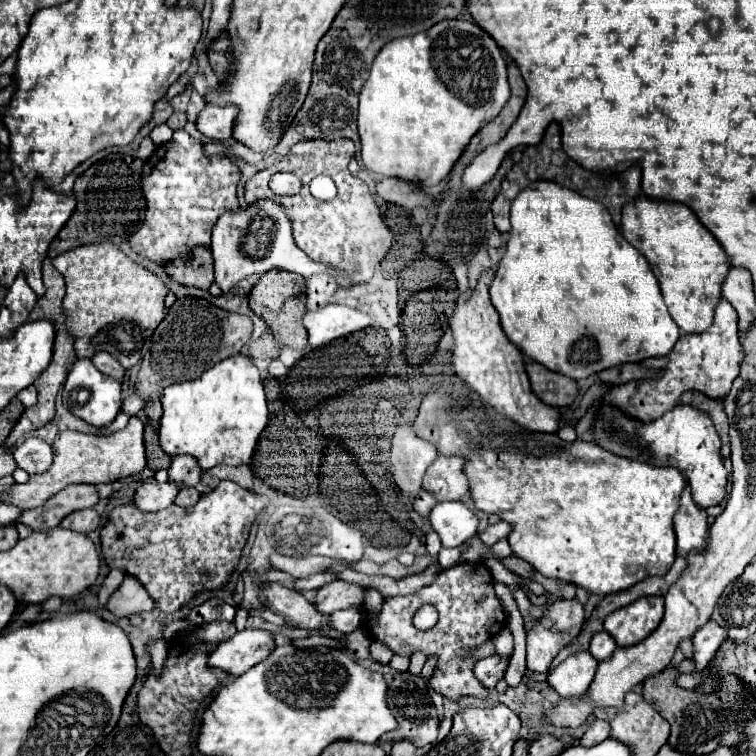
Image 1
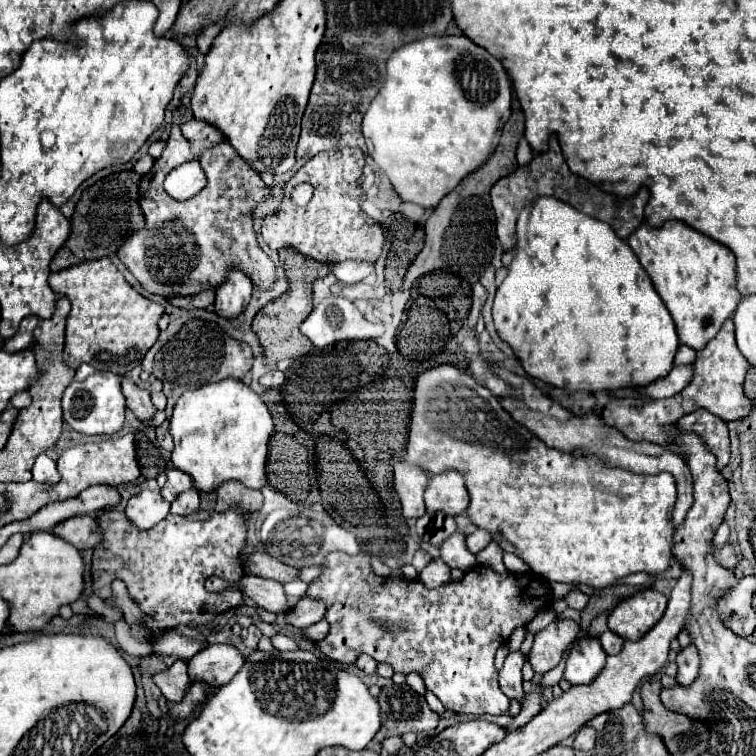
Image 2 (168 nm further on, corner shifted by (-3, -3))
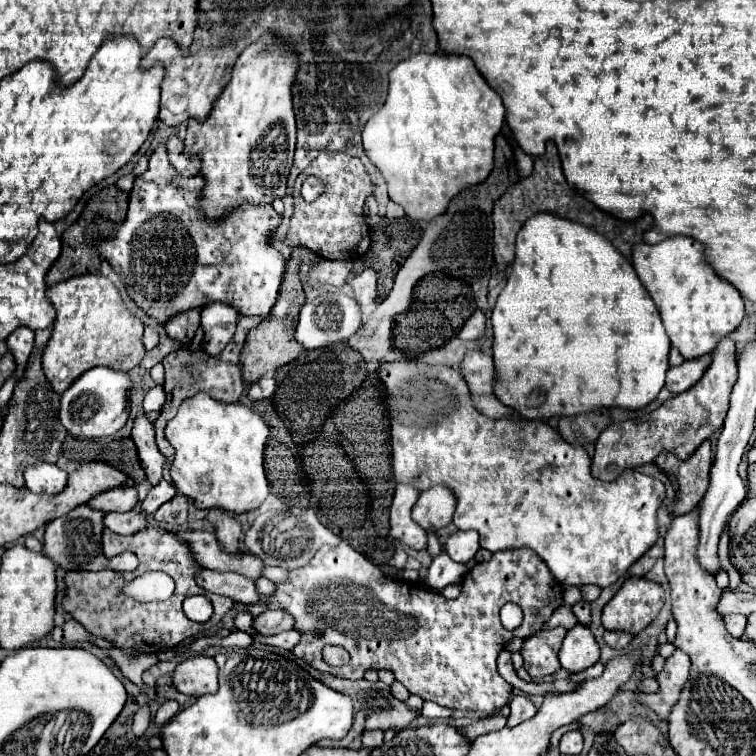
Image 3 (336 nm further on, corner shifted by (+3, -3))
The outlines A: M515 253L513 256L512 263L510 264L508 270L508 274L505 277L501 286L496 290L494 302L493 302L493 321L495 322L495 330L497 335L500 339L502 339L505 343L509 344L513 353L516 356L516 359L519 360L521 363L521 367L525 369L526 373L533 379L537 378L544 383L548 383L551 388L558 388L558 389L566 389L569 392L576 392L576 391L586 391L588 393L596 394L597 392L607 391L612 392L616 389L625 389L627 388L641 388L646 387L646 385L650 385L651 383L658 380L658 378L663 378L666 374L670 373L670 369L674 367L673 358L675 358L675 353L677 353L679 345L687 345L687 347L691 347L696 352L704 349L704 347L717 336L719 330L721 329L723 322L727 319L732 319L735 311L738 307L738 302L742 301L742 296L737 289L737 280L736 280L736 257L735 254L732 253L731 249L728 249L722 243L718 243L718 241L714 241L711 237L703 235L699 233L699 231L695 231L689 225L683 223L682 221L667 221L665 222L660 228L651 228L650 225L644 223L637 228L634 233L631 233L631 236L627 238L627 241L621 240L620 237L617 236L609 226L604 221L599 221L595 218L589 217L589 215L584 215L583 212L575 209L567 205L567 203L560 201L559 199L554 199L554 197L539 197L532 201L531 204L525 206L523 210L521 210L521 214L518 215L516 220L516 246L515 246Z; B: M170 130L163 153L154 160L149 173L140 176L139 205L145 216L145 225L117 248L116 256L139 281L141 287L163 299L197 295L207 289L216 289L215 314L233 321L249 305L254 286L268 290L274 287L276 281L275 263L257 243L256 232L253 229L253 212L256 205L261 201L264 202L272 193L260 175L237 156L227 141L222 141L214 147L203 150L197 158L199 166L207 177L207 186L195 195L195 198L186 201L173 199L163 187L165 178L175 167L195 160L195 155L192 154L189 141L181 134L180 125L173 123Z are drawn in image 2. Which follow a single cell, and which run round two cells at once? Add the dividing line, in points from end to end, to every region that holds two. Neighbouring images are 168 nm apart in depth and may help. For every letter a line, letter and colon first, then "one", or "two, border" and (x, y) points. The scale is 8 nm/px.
A: two, border (626, 241), (667, 309), (674, 323), (675, 332), (680, 343)
B: two, border (254, 285), (237, 267), (234, 267), (216, 289)

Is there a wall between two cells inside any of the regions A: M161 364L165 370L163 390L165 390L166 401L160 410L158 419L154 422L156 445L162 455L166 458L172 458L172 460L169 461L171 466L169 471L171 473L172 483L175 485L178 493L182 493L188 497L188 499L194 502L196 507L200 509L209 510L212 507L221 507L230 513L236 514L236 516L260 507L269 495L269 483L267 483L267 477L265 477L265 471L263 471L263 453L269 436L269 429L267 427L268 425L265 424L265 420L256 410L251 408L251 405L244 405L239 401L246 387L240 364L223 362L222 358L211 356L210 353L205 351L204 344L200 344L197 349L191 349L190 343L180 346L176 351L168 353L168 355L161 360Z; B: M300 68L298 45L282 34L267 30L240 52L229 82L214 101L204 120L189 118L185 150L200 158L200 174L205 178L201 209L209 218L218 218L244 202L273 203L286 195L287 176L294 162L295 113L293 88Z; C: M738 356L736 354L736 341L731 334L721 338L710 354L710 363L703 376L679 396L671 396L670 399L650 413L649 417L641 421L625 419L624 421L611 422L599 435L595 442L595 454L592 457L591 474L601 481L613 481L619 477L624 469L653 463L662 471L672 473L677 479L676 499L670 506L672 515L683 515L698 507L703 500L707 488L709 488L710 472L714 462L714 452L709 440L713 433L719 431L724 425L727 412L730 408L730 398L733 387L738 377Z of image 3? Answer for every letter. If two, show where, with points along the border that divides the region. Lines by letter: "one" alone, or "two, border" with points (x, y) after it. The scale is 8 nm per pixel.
A: two, border (238, 401), (219, 400), (204, 391), (185, 398), (163, 430), (173, 448), (172, 458)
B: one
C: two, border (708, 439), (705, 439), (685, 457), (680, 457), (672, 451), (663, 449), (654, 461)

